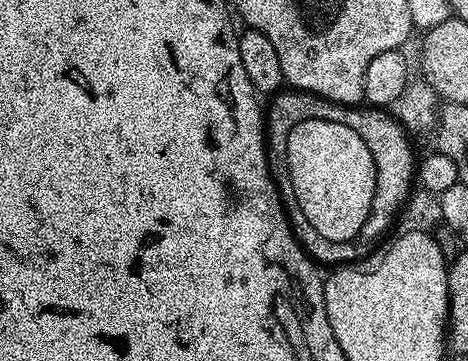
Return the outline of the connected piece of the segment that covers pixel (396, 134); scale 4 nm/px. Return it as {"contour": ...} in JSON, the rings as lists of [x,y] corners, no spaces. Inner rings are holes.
{"contour":[[[285,88],[275,94],[266,105],[266,148],[280,149],[280,141],[288,141],[290,131],[306,119],[326,119],[330,123],[342,123],[350,131],[362,138],[362,143],[370,147],[370,155],[376,168],[376,201],[370,207],[370,215],[361,233],[368,233],[376,242],[383,238],[388,228],[393,228],[398,214],[414,189],[414,178],[418,173],[418,157],[412,154],[408,142],[410,133],[384,107],[345,107],[336,101],[306,93],[303,89]]]}

